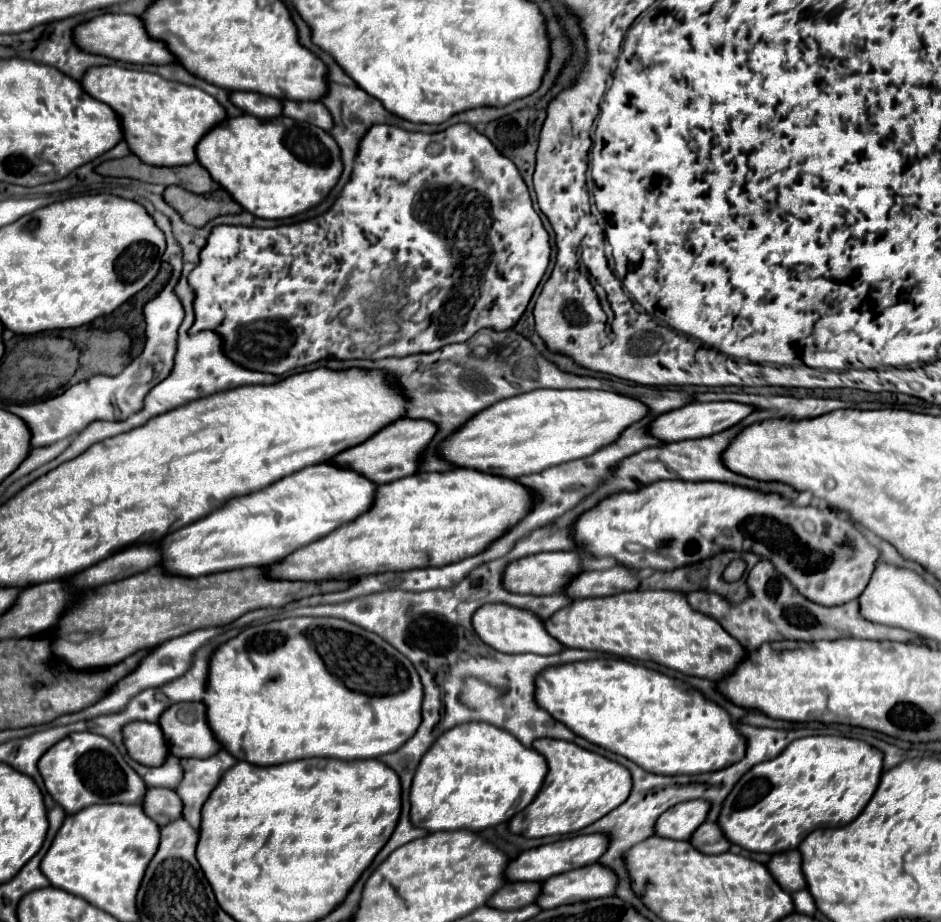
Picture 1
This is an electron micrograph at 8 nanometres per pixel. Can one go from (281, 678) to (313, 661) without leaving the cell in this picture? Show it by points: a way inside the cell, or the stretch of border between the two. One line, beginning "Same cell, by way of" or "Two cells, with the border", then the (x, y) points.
Same cell, by way of (299, 677)

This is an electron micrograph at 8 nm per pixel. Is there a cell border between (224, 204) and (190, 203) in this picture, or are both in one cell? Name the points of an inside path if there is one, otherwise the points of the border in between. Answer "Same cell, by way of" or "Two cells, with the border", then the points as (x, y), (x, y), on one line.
Same cell, by way of (207, 206)

